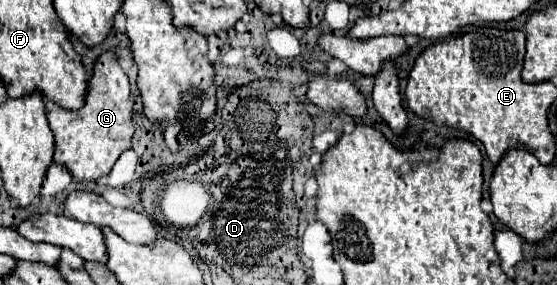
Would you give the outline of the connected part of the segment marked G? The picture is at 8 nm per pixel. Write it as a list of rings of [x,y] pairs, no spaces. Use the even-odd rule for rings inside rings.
[[[115,51],[99,55],[93,67],[93,77],[85,95],[85,105],[77,111],[63,109],[57,103],[47,101],[47,119],[55,133],[55,155],[53,159],[65,165],[77,181],[95,181],[109,175],[117,157],[131,145],[133,135],[133,103],[129,97],[129,79],[119,67]]]

